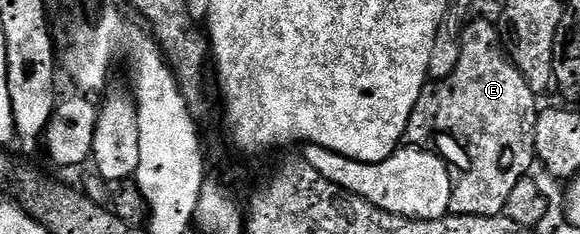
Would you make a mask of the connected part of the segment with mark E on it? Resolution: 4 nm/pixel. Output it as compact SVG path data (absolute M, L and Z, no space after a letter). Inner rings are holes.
M483 18L476 22L468 21L463 27L461 56L457 60L457 68L453 68L447 78L428 81L421 96L417 96L417 104L413 104L409 124L403 133L403 142L408 147L430 150L446 162L451 177L451 214L486 218L498 218L503 214L509 192L513 192L517 180L528 177L529 171L537 162L534 126L541 106L535 102L538 101L533 88L525 84L525 76L517 72L517 68L503 51L496 23L486 22Z

